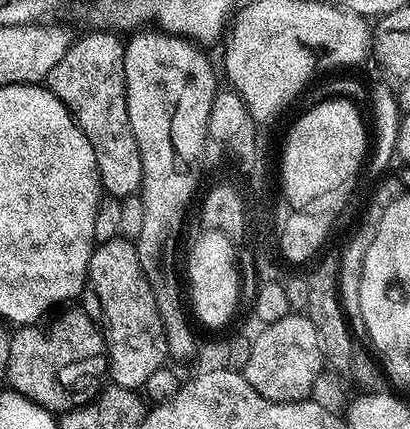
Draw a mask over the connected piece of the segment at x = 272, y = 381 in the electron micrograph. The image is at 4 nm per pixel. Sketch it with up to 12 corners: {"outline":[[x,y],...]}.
{"outline":[[306,314],[253,337],[246,381],[274,404],[311,395],[324,371]]}

